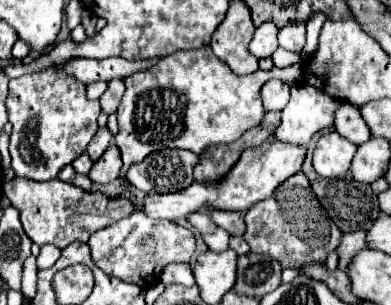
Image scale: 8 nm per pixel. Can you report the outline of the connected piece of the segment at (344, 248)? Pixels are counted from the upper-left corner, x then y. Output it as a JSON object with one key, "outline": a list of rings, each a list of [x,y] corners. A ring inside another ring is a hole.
{"outline":[[[344,233],[342,243],[338,247],[340,253],[340,269],[346,271],[346,265],[350,263],[352,255],[366,249],[366,233]]]}

